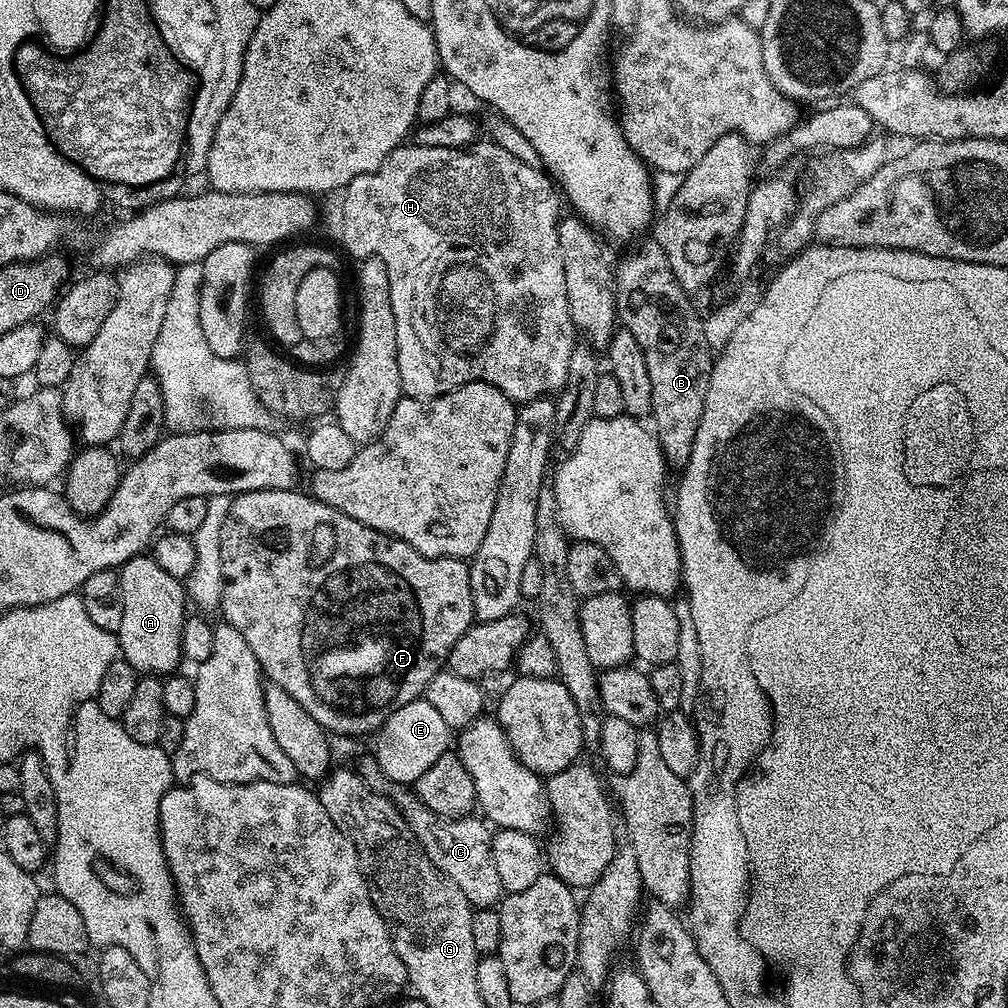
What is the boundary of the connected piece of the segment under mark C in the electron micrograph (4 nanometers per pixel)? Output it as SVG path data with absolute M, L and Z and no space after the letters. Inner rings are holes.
M375 755L362 757L354 764L354 768L360 773L361 780L365 780L373 790L385 796L395 806L430 862L434 862L434 866L438 866L438 870L442 870L442 874L446 874L446 878L450 878L450 882L454 882L454 886L458 886L458 890L466 894L473 909L499 905L504 887L502 882L498 882L498 870L494 870L492 832L483 819L475 820L475 815L472 814L457 817L434 814L434 810L423 804L409 785L388 780L379 769Z

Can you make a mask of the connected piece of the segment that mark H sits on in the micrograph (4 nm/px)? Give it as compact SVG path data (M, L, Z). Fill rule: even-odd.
M473 142L466 148L418 148L415 146L401 146L395 148L387 158L378 166L378 170L362 174L348 183L347 188L343 189L342 196L344 201L340 204L340 240L344 243L343 251L356 256L357 261L367 260L370 256L376 256L386 266L386 274L390 278L390 306L394 310L394 326L396 327L396 349L398 350L398 374L400 375L400 390L404 396L414 396L417 398L431 398L441 396L447 392L453 392L456 388L461 388L463 384L469 384L475 380L481 380L487 384L498 386L502 394L506 394L517 405L525 404L528 400L539 400L541 398L551 397L559 393L566 382L566 370L570 366L570 354L575 350L578 343L578 333L576 325L572 323L570 306L566 298L566 274L562 270L562 254L558 250L558 226L562 219L560 204L562 205L562 196L558 191L557 185L547 172L534 166L528 166L525 162L519 161L513 155L491 142Z

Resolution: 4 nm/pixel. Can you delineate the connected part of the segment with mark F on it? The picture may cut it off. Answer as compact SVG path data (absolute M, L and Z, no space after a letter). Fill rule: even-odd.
M292 488L258 490L231 497L220 535L224 588L219 611L224 612L226 623L234 626L242 638L246 638L250 650L254 650L254 658L258 658L261 673L271 683L282 686L282 690L286 690L286 694L290 694L290 698L294 698L294 702L298 702L298 706L302 706L302 710L306 710L314 722L321 724L325 732L337 732L340 736L360 736L363 732L372 734L396 708L419 700L427 693L430 678L434 678L434 674L447 665L450 650L454 650L454 642L458 642L458 638L462 638L462 634L472 627L476 611L470 590L470 570L464 560L456 560L453 556L434 558L418 554L414 546L395 540L385 532L366 527L307 491L296 491Z

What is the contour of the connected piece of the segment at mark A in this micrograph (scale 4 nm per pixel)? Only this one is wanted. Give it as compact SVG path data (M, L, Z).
M141 554L121 564L122 626L118 633L119 655L137 673L165 677L182 664L182 626L186 619L186 588L175 580L151 555Z

